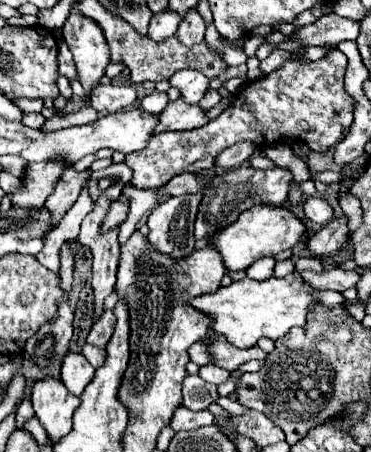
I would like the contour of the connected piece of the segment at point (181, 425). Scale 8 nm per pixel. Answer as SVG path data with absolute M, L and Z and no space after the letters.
M178 407L170 421L170 427L174 431L190 431L190 429L198 429L212 423L214 423L214 415L210 411L190 411L190 409Z

